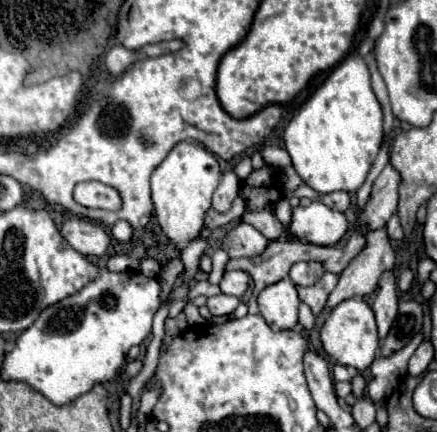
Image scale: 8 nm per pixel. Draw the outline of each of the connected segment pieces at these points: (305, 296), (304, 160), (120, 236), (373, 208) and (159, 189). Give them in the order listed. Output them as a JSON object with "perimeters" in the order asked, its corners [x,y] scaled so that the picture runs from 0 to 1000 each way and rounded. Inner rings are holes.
{"perimeters":[[[[744,630],[739,644],[735,644],[725,657],[703,662],[703,667],[680,667],[684,690],[689,690],[698,704],[707,704],[707,713],[716,718],[721,731],[730,731],[730,727],[739,722],[739,713],[744,713],[744,690],[748,690],[748,685],[757,681],[757,671],[767,667],[771,644],[776,644],[771,634]]],[[[794,130],[780,153],[771,153],[753,181],[721,208],[721,218],[707,227],[707,236],[684,255],[684,264],[661,282],[648,310],[652,343],[670,370],[670,389],[693,412],[698,426],[707,426],[730,449],[753,449],[771,440],[812,444],[835,421],[854,370],[863,366],[863,352],[872,343],[876,324],[876,259],[872,241],[863,236],[849,185],[844,185],[844,157],[826,130]]],[[[272,509],[272,514],[254,528],[254,546],[259,546],[263,556],[272,556],[272,560],[300,560],[300,551],[304,551],[304,528],[300,528],[300,519],[295,519],[291,509]]],[[[886,380],[876,389],[876,398],[867,403],[867,412],[858,417],[858,426],[854,426],[849,458],[844,458],[835,486],[826,486],[817,495],[822,500],[822,509],[817,509],[822,523],[844,519],[844,528],[835,537],[881,523],[881,514],[908,491],[913,421],[918,421],[913,398],[895,380]]],[[[410,329],[346,403],[346,458],[359,514],[387,556],[419,579],[465,528],[469,491],[483,481],[483,454],[501,426],[501,380],[492,361],[451,329]]]]}

